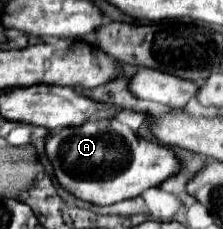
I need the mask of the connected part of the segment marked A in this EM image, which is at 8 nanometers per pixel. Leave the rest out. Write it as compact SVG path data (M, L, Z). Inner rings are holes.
M91 121L83 127L65 127L59 131L53 131L51 137L47 137L47 157L55 169L55 177L69 193L75 197L93 203L93 205L113 205L117 201L139 197L143 191L151 187L159 187L169 177L177 175L181 171L181 161L173 153L171 147L161 145L157 141L141 139L133 129L123 125L121 121Z

